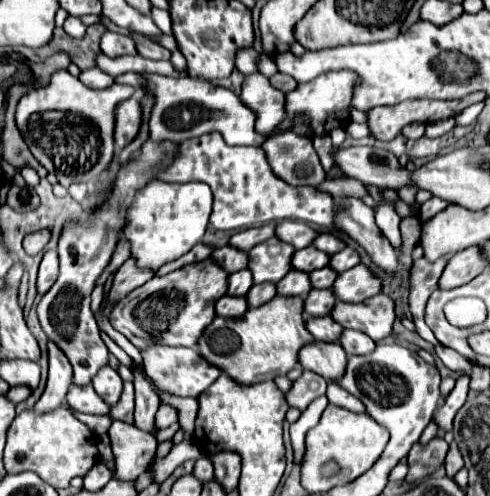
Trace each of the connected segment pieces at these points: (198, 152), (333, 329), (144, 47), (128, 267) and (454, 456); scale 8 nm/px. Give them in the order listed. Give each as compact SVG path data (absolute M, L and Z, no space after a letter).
M218 132L204 134L200 138L192 138L184 142L184 150L180 150L180 158L168 170L160 172L160 180L166 182L204 182L212 188L214 194L214 208L209 218L209 229L213 231L240 230L240 228L252 228L262 226L268 222L278 220L302 220L308 224L324 226L324 228L336 228L332 222L332 214L336 212L336 198L330 194L318 192L312 186L290 186L282 182L270 168L268 158L260 146L228 146Z
M308 316L306 326L308 326L308 332L316 340L324 340L324 342L338 342L340 334L344 330L332 316L318 316L318 318Z
M134 34L132 38L136 38L136 44L138 44L138 54L144 56L144 58L150 58L150 60L170 60L170 50Z
M128 258L116 278L114 278L114 284L112 284L112 290L110 290L110 300L108 300L108 308L106 308L106 314L110 310L110 306L116 302L116 298L122 298L126 292L132 292L134 288L142 286L144 282L148 282L152 276L156 276L158 270L152 270L152 268L140 268L136 264L136 258Z
M452 442L452 444L450 444L450 450L448 450L448 456L446 456L446 462L444 462L446 476L454 476L462 466L464 466L462 454L460 454L460 450L458 450L456 442Z

